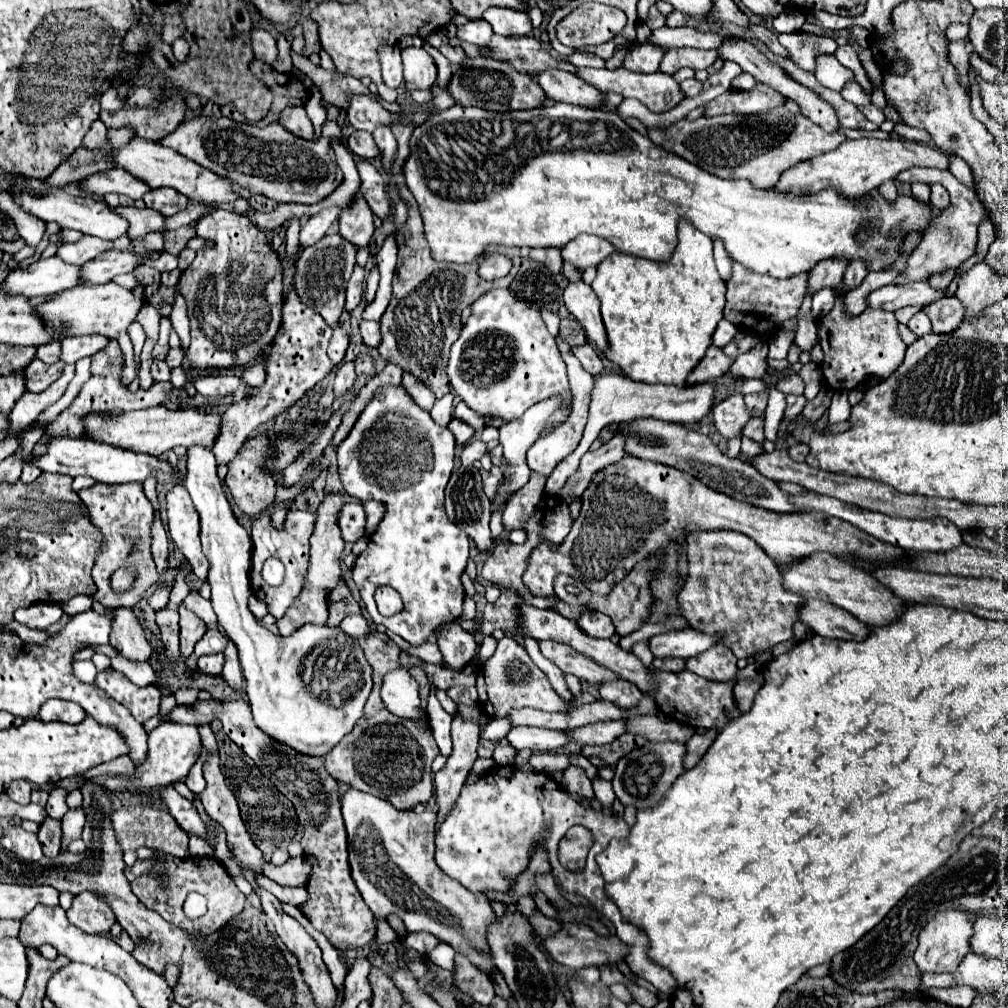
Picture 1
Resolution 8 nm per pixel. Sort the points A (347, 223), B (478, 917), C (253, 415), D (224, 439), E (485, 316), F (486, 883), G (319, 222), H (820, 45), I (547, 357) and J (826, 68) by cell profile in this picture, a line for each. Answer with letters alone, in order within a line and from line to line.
A
B
C D
E I
F
G
H
J

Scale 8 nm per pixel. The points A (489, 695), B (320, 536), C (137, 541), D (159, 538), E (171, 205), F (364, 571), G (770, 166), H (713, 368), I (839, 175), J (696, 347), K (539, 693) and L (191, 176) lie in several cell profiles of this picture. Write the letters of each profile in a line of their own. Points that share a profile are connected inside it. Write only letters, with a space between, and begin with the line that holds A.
A K
B
C
D
E
F
G
H
I
J
L

